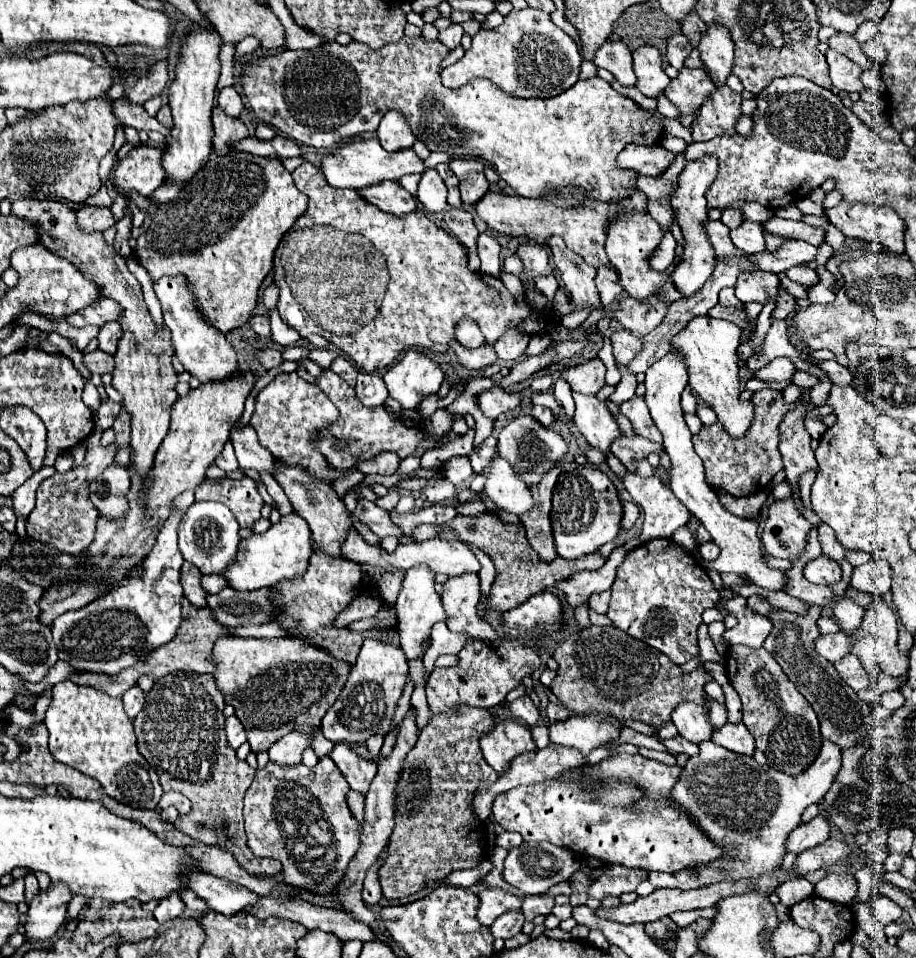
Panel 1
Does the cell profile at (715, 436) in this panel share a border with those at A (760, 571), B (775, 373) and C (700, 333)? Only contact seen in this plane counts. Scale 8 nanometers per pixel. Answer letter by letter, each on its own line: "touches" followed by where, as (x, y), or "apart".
A: touches (702, 464)
B: touches (775, 389)
C: touches (747, 429)

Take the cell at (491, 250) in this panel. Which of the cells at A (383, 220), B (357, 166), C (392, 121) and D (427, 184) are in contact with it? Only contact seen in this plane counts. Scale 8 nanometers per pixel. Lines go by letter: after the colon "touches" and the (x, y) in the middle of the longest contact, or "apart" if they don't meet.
A: touches (488, 275)
B: apart
C: apart
D: apart

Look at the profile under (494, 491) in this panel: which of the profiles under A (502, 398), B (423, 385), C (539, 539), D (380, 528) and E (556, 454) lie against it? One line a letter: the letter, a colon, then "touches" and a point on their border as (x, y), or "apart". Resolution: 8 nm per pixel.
A: apart
B: apart
C: touches (533, 502)
D: apart
E: touches (513, 469)

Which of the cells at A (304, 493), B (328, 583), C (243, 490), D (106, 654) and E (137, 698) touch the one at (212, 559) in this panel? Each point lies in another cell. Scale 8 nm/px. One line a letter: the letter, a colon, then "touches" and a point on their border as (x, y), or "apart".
A: apart
B: apart
C: touches (226, 507)
D: touches (177, 538)
E: apart

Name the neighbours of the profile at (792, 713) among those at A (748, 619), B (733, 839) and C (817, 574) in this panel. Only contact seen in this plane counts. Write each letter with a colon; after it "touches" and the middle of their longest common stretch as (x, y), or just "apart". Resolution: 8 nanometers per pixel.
A: touches (746, 645)
B: touches (800, 772)
C: apart

